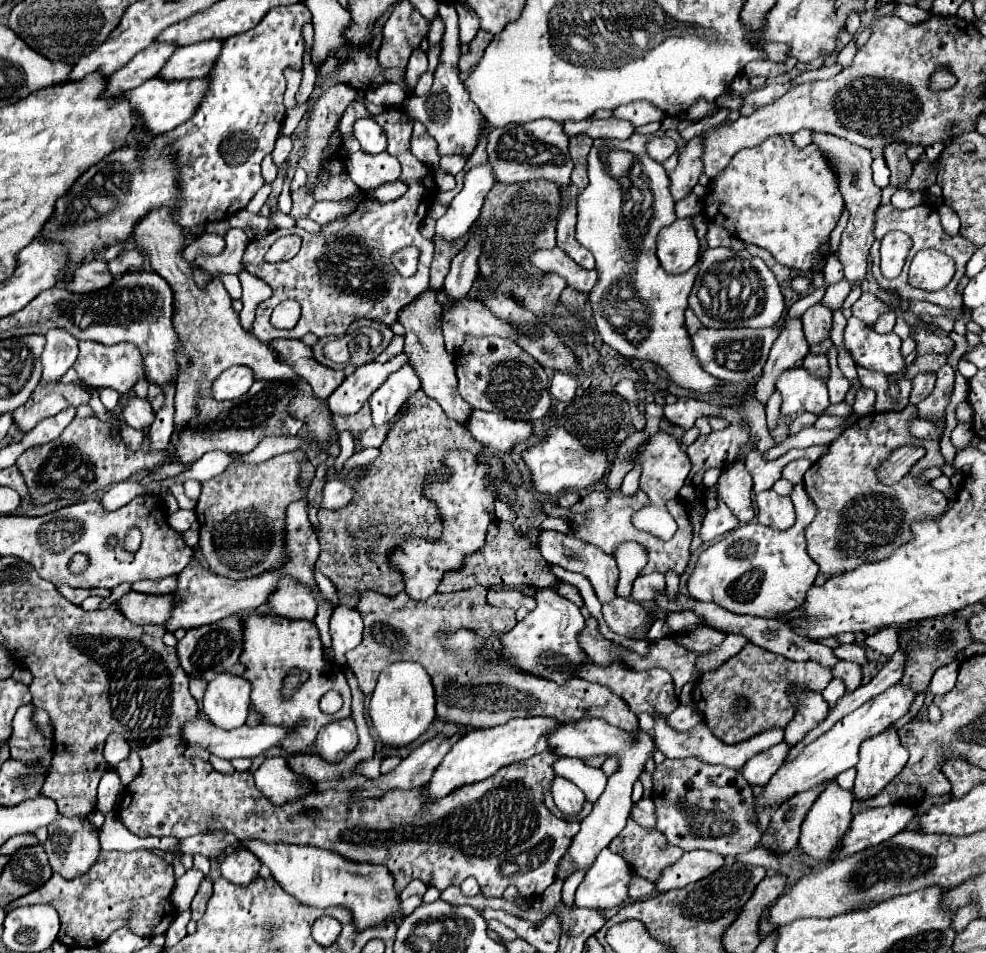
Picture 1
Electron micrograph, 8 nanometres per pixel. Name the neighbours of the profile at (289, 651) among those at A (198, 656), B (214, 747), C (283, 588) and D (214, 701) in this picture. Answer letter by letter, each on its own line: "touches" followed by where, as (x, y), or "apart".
A: touches (242, 644)
B: touches (278, 726)
C: touches (290, 619)
D: touches (250, 688)

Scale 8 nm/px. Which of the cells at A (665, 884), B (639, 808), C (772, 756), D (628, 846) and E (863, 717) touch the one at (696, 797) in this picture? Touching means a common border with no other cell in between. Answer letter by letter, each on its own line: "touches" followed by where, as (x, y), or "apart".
A: touches (707, 850)
B: touches (654, 811)
C: touches (745, 778)
D: touches (667, 840)
E: touches (750, 812)

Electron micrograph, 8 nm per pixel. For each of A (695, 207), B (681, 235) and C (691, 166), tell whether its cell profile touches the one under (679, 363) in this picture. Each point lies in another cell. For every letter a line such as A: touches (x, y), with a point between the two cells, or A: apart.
A: touches (674, 210)
B: touches (659, 259)
C: touches (669, 187)

